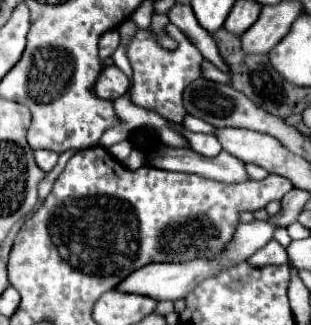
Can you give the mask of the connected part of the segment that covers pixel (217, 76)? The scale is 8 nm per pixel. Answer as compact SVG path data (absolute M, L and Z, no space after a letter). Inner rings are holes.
M203 61L203 75L209 79L209 81L217 81L217 83L225 83L229 85L229 75L219 71L215 65L211 65L209 61Z

